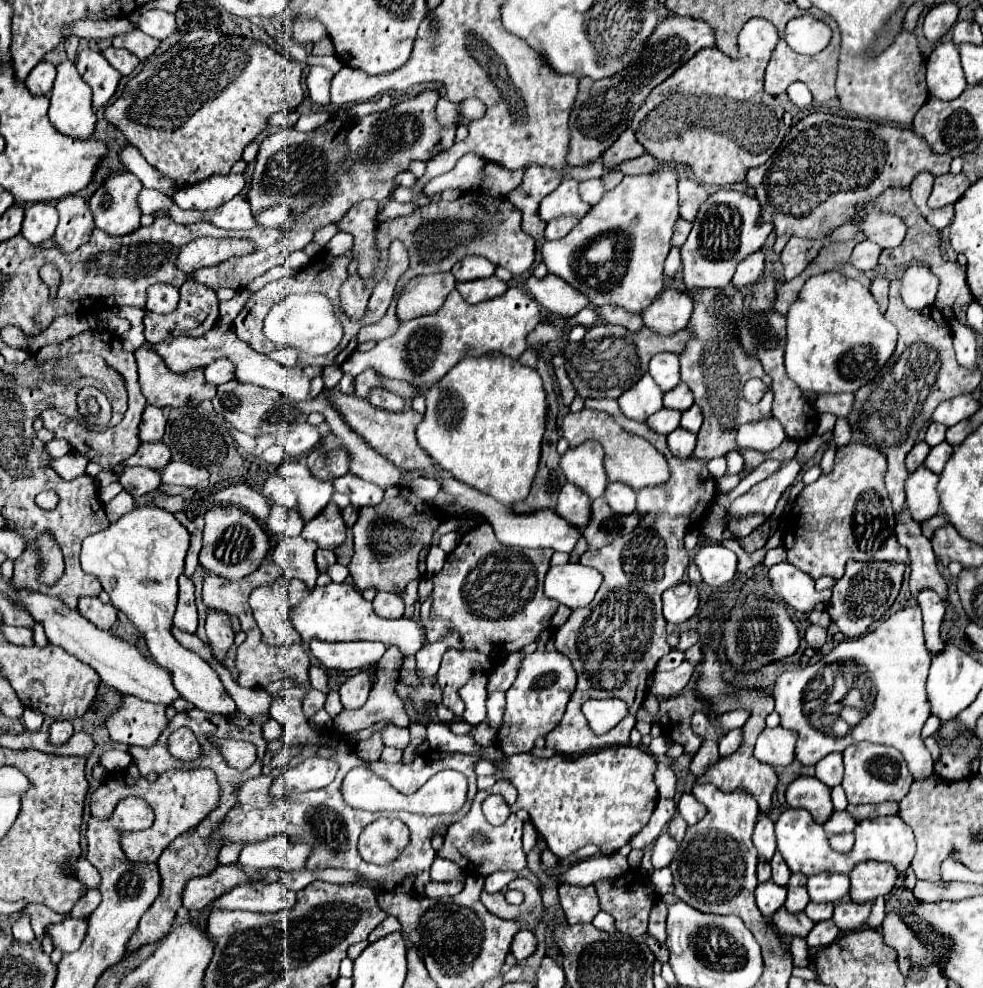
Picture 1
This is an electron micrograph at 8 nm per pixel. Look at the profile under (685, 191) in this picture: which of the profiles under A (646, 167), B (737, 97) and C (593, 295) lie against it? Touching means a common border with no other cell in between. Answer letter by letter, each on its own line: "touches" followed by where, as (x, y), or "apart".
A: apart
B: touches (696, 180)
C: touches (678, 195)

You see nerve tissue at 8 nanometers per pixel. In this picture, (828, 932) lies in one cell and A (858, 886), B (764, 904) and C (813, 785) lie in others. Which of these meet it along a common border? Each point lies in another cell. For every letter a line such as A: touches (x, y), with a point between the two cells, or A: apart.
A: apart
B: apart
C: apart

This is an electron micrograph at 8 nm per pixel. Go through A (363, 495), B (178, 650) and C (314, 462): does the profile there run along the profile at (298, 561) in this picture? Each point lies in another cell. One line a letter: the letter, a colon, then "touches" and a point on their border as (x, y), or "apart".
A: apart
B: apart
C: apart

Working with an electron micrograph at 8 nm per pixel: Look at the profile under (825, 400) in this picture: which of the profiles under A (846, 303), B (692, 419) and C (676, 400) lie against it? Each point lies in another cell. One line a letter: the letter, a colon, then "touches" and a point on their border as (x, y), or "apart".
A: touches (835, 392)
B: apart
C: apart

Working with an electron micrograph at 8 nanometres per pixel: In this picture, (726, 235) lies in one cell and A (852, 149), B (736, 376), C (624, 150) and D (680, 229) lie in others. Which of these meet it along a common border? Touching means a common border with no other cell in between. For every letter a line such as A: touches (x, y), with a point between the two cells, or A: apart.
A: touches (761, 212)
B: touches (708, 287)
C: apart
D: touches (688, 233)

